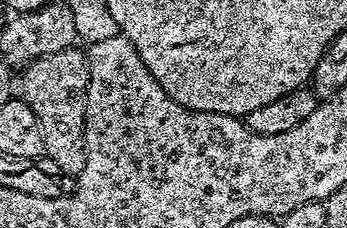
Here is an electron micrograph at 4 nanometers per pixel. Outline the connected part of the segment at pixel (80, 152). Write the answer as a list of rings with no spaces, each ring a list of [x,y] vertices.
[[[76,46],[63,49],[59,53],[51,53],[30,67],[24,68],[21,75],[20,98],[35,113],[35,121],[39,121],[39,133],[43,137],[44,158],[54,163],[62,176],[76,177],[85,164],[85,94],[89,80],[89,65],[84,50],[77,51]]]

